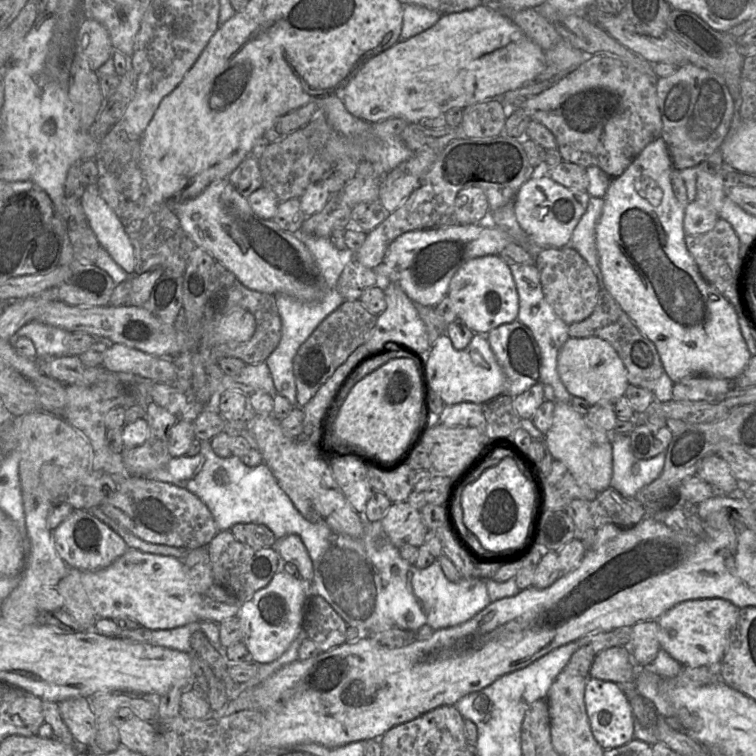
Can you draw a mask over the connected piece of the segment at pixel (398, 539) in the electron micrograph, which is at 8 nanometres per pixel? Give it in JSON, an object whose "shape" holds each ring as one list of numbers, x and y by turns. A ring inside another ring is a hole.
{"shape":[[407,501,392,503,381,525,390,542,397,548,405,545,421,546,428,531,420,511]]}

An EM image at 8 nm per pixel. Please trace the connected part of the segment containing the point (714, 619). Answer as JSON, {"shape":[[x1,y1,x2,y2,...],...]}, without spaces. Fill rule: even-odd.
{"shape":[[721,598,687,600,665,611,656,621,660,647,684,666,699,667,721,661,739,608]]}

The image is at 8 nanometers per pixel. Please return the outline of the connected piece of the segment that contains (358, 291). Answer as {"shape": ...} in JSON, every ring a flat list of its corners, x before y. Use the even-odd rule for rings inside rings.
{"shape":[[352,260,348,263,337,282,337,291,344,300,359,300,363,291,376,286,377,277,373,269]]}

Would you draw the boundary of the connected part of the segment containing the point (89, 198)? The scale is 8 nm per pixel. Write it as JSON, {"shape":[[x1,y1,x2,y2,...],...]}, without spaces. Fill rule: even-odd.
{"shape":[[97,183,84,187,80,201,99,244,121,268,132,274,135,267,133,246,120,219,100,196]]}

